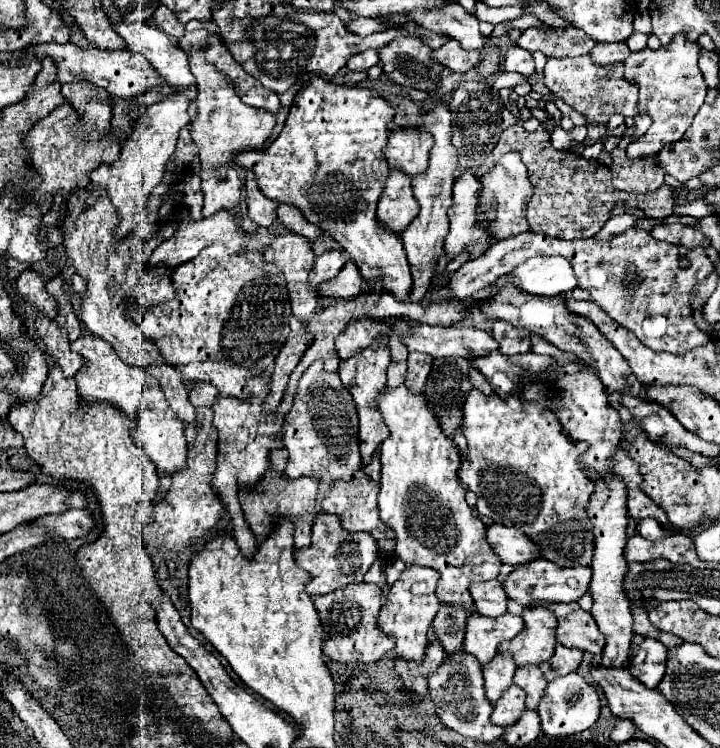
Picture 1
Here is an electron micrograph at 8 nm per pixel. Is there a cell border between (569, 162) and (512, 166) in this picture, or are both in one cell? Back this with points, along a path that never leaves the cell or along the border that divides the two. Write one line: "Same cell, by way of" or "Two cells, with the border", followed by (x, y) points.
Two cells, with the border (480, 177), (493, 167), (494, 161), (499, 159), (499, 156), (513, 150), (520, 152), (533, 187), (533, 195), (526, 207), (529, 230)

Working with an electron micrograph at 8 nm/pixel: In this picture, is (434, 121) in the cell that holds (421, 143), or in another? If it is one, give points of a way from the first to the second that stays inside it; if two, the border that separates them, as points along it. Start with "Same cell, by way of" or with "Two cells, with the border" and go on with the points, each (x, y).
Two cells, with the border (412, 178), (426, 171), (427, 164), (429, 163), (429, 154), (434, 146), (432, 134), (419, 130), (420, 125)

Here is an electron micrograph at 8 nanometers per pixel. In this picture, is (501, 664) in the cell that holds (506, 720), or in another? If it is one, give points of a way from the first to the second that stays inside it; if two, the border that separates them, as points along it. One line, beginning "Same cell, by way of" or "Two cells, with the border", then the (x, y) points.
Two cells, with the border (493, 706), (496, 704), (496, 701), (498, 701), (498, 699), (502, 696), (502, 693), (506, 691), (506, 689), (510, 687), (510, 685), (513, 684)

